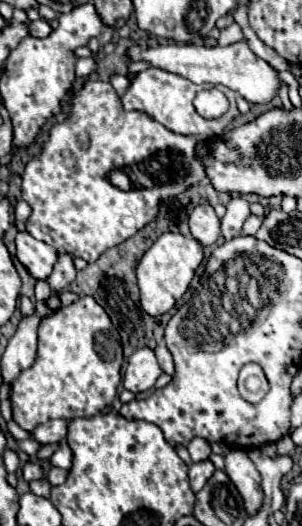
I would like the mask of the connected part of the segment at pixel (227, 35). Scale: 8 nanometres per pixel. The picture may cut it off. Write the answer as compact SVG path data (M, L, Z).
M231 24L227 26L225 30L221 30L221 36L219 36L219 46L229 46L229 44L235 44L235 42L241 42L243 40L243 32L241 32L241 26L239 24Z

